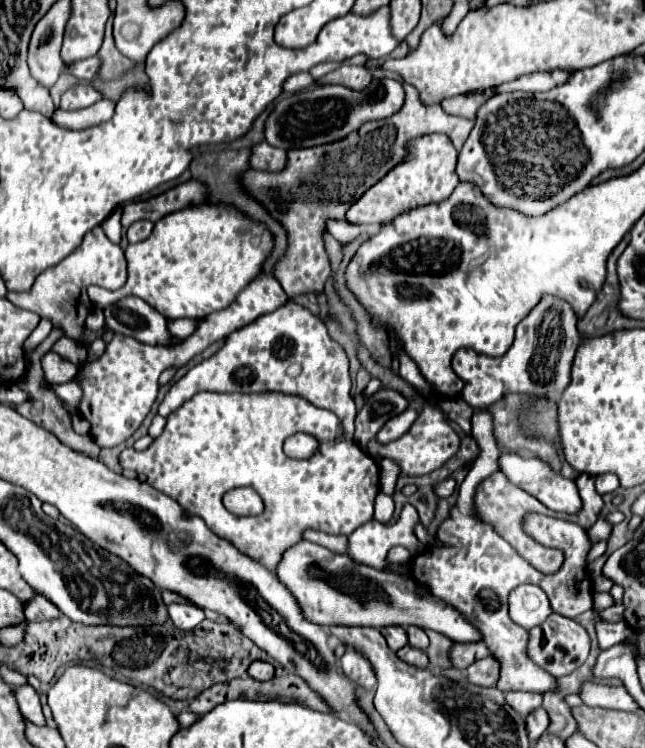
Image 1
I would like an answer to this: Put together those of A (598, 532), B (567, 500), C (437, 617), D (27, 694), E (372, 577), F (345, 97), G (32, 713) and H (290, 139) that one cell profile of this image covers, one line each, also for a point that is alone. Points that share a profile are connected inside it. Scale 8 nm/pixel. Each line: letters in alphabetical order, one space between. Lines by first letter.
A
B
C E
D G
F H

